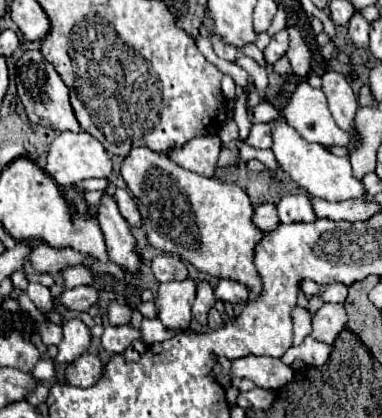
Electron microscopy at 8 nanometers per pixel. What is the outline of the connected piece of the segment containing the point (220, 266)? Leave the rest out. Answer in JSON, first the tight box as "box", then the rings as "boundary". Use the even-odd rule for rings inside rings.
{"box":[121,148,263,296],"boundary":[[[133,148],[121,164],[121,176],[137,198],[149,242],[191,262],[197,270],[245,284],[253,296],[261,294],[261,276],[255,266],[255,246],[263,230],[253,224],[253,204],[243,188],[219,178],[207,178],[177,166],[167,154]]]}

